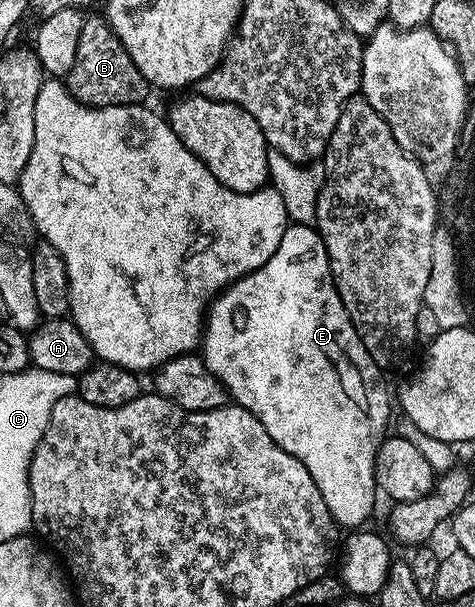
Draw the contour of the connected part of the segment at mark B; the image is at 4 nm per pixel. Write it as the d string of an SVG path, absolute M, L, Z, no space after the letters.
M84 16L81 39L77 39L77 59L65 78L67 91L75 101L90 105L92 109L117 107L118 105L142 105L148 99L147 80L137 71L137 63L129 59L129 51L117 39L106 16Z

